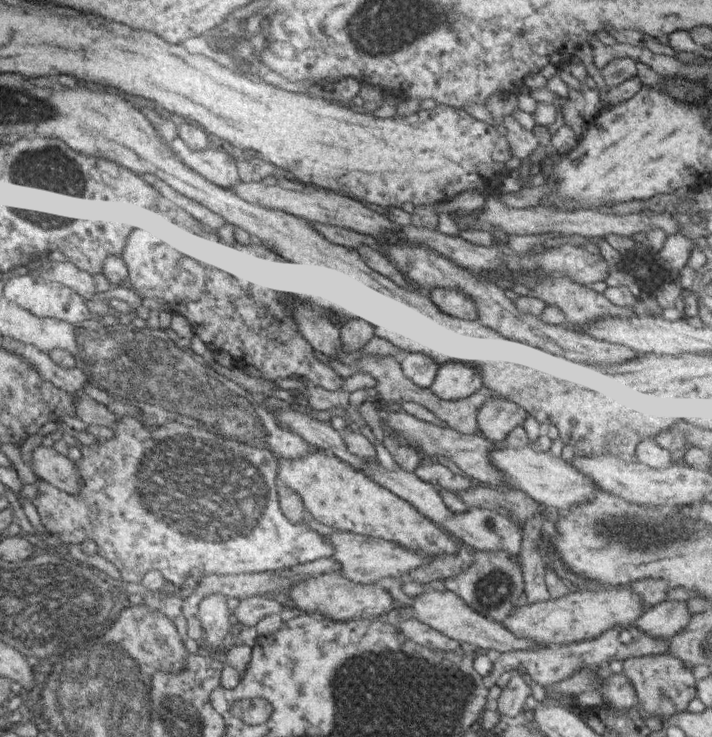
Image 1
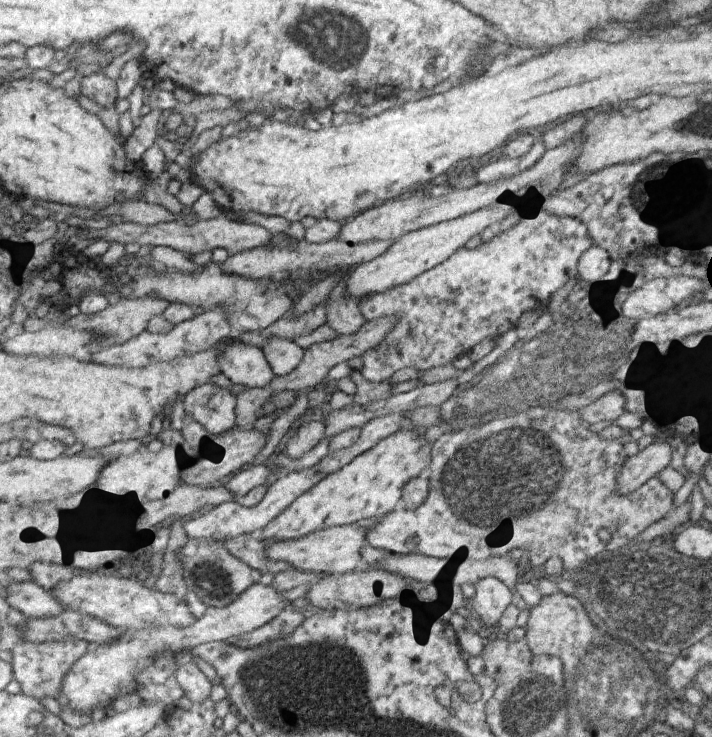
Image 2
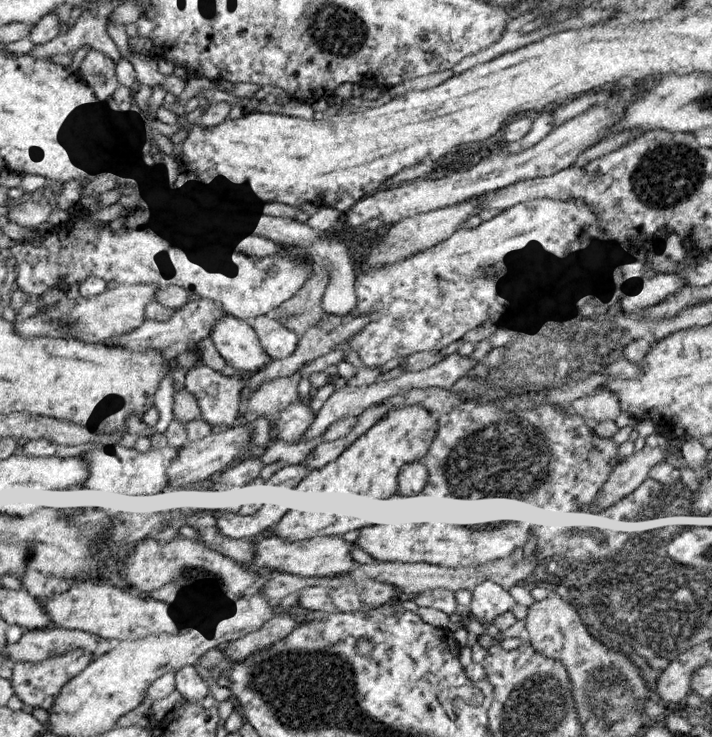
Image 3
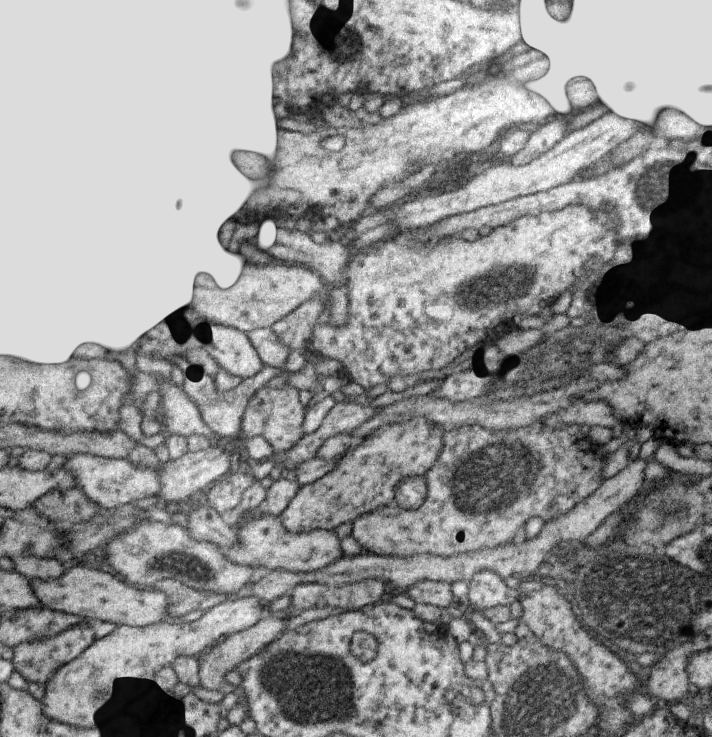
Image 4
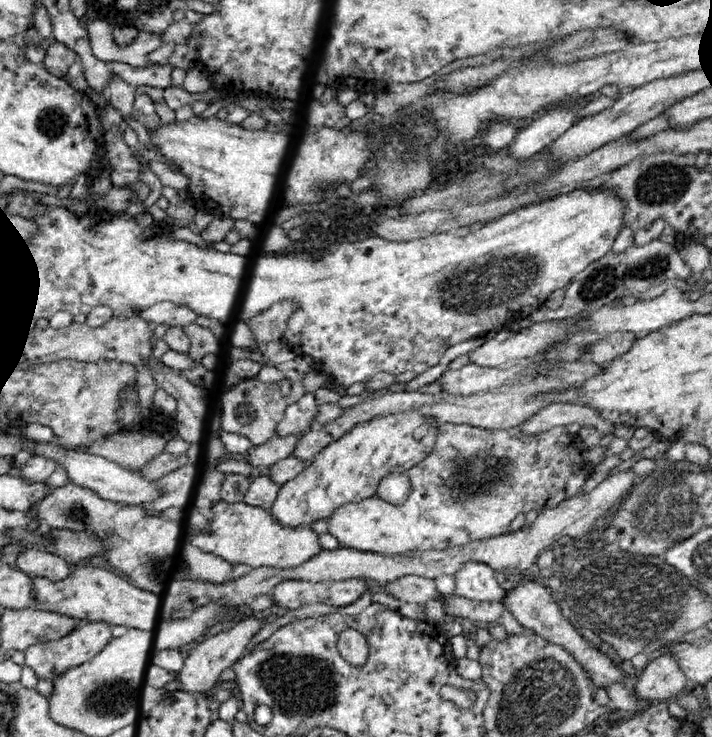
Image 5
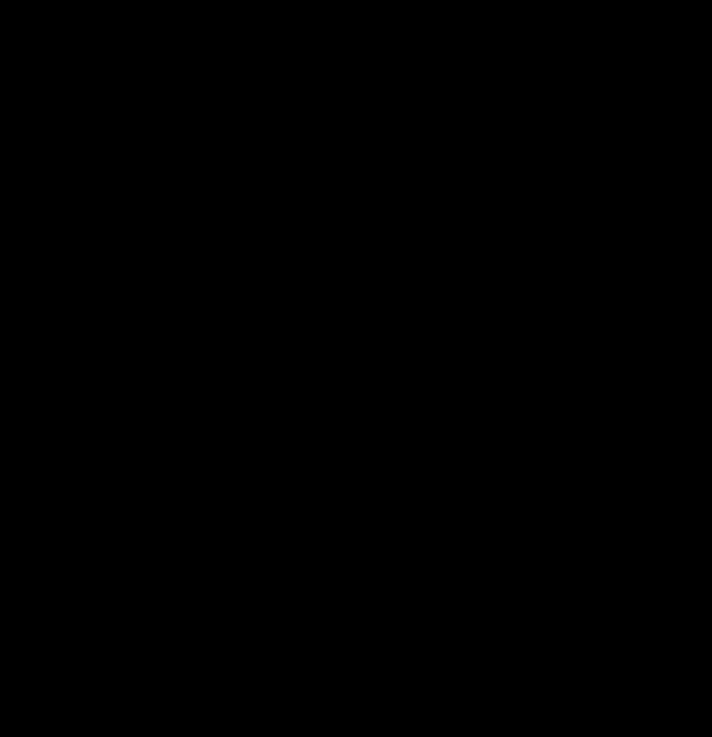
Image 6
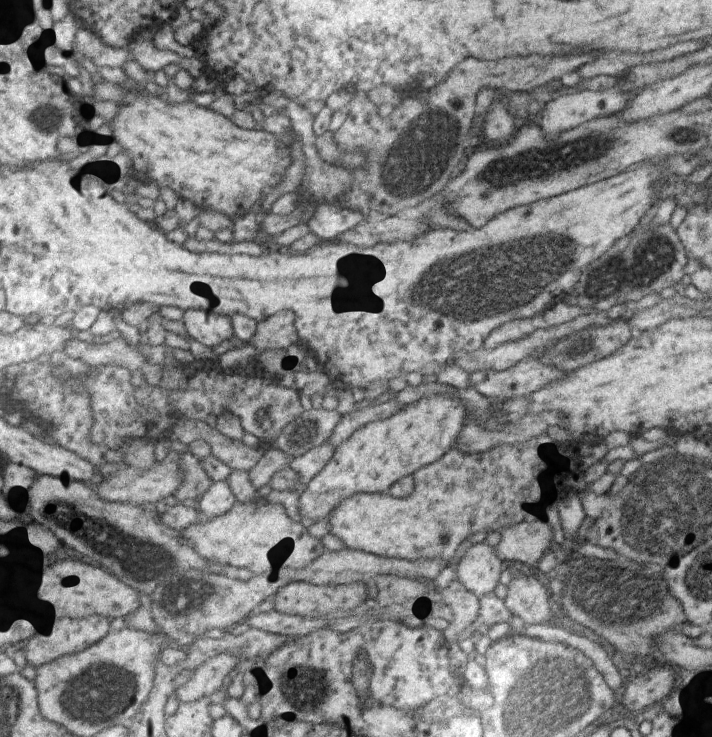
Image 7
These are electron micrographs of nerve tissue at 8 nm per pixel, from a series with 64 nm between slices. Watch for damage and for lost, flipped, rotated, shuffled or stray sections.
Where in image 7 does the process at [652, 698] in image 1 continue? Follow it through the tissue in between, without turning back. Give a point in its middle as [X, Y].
[63, 637]

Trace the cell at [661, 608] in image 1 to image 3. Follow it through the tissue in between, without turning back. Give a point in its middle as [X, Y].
[16, 608]

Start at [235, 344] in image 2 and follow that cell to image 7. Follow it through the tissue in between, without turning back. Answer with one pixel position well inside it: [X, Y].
[209, 329]

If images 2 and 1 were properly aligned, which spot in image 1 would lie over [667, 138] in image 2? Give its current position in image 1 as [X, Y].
[48, 122]

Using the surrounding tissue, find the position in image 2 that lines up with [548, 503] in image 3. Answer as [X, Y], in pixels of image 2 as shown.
[548, 510]

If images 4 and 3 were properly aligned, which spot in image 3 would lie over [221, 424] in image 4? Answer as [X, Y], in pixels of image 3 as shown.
[221, 414]

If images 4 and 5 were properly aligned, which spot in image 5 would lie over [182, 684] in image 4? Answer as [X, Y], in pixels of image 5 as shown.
[169, 681]

